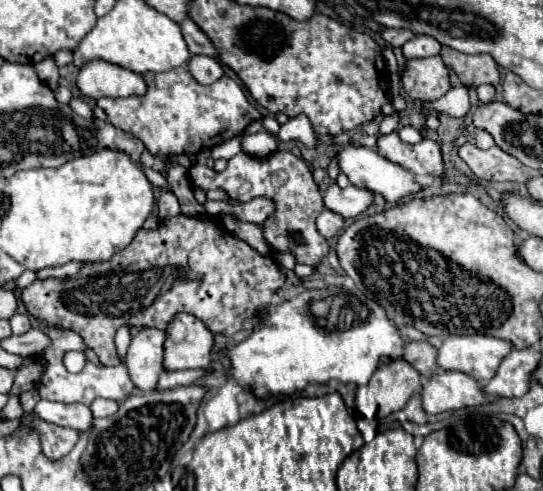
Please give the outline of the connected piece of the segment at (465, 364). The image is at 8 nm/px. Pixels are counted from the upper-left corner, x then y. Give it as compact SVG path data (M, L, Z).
M447 336L437 350L437 366L443 370L463 372L485 384L495 376L509 350L511 342L493 336Z

